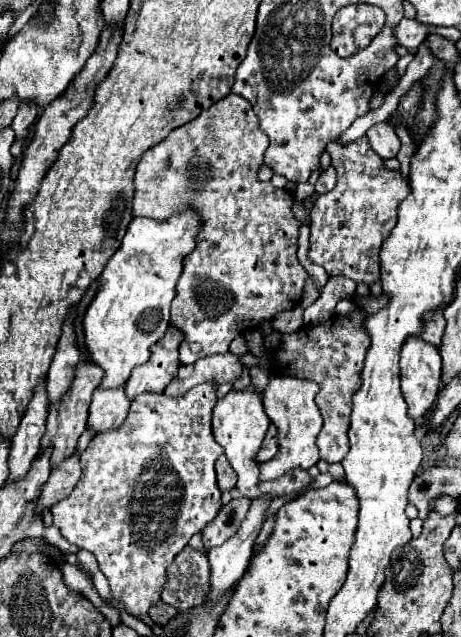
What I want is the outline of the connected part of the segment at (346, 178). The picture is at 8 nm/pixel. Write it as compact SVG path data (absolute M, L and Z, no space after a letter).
M360 137L352 143L340 145L338 141L330 141L326 151L332 157L332 167L338 173L338 183L332 191L318 195L312 211L310 211L310 251L308 259L316 265L322 265L328 275L344 275L356 283L366 283L368 287L380 279L380 247L384 239L390 235L396 225L396 207L410 195L410 185L402 177L400 171L388 171L384 161L372 151L366 137Z

